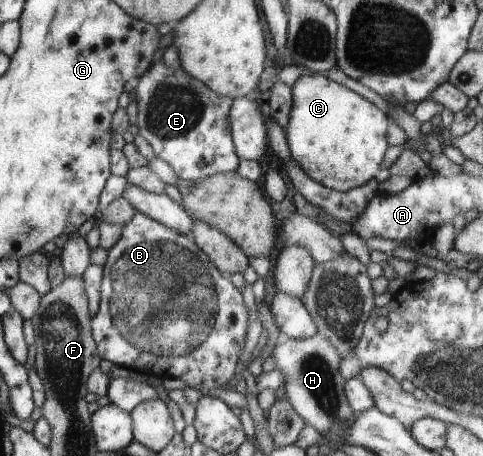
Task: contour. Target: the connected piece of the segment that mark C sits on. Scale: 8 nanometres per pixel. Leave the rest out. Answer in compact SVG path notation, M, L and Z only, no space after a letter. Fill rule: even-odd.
M305 72L292 87L293 109L290 110L288 126L284 128L291 159L314 181L326 188L337 191L349 191L362 186L376 178L384 152L388 150L386 132L388 130L388 116L366 98L360 96L332 80L328 80L322 73Z

